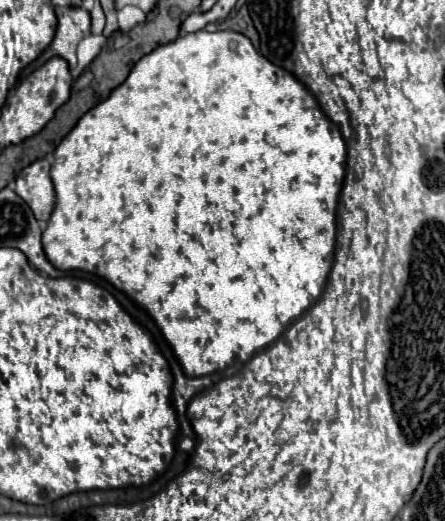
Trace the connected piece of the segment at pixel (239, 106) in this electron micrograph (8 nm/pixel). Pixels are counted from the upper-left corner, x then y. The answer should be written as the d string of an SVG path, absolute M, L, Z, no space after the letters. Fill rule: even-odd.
M231 30L185 34L143 56L133 66L129 78L107 100L91 108L55 148L57 162L51 166L51 180L57 200L49 226L43 232L43 250L57 270L97 274L125 292L161 328L185 376L207 376L251 360L255 352L271 344L291 320L301 316L321 296L333 264L335 210L345 176L345 158L345 140L339 128L321 112L313 94L289 72L257 54L247 36Z

